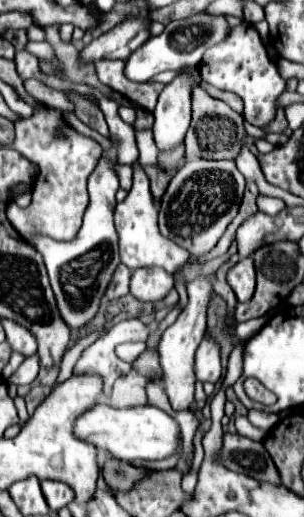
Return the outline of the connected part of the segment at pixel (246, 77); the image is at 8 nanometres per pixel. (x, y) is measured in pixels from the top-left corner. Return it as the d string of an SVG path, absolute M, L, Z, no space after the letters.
M251 23L231 27L221 43L207 49L199 73L205 83L237 93L245 101L245 119L257 127L265 127L275 117L275 99L285 91L285 79L279 75L277 65L269 61L261 37Z

